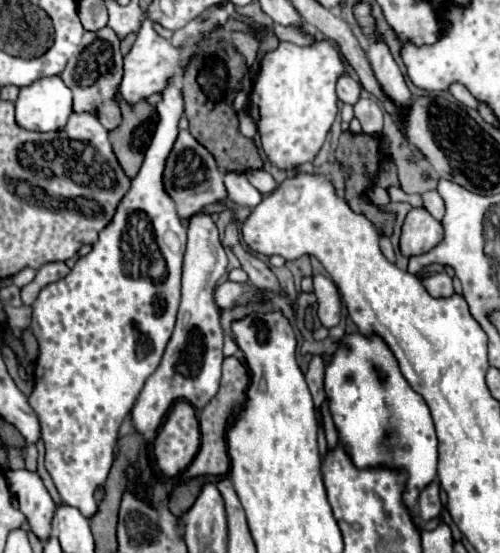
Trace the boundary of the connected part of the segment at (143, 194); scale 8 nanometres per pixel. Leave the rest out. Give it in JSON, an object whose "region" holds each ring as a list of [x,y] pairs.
{"region":[[[171,78],[165,90],[159,92],[161,100],[155,104],[159,120],[153,140],[145,152],[139,174],[131,180],[131,186],[117,204],[111,222],[99,232],[99,240],[93,244],[93,250],[87,256],[81,256],[65,278],[45,286],[33,304],[31,332],[39,342],[39,358],[35,364],[35,388],[29,396],[29,404],[39,416],[41,436],[45,442],[45,468],[63,502],[77,508],[89,520],[99,510],[93,494],[109,474],[117,430],[123,418],[131,412],[145,380],[161,362],[175,326],[181,298],[181,264],[187,236],[175,212],[175,202],[165,192],[163,184],[165,162],[171,154],[177,138],[177,124],[183,114],[183,96],[175,82],[177,80]]]}

